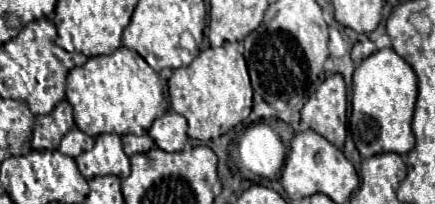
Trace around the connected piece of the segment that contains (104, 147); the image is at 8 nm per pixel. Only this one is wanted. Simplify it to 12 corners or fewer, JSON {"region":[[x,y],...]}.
{"region":[[99,135],[75,161],[87,179],[129,177],[121,137]]}

